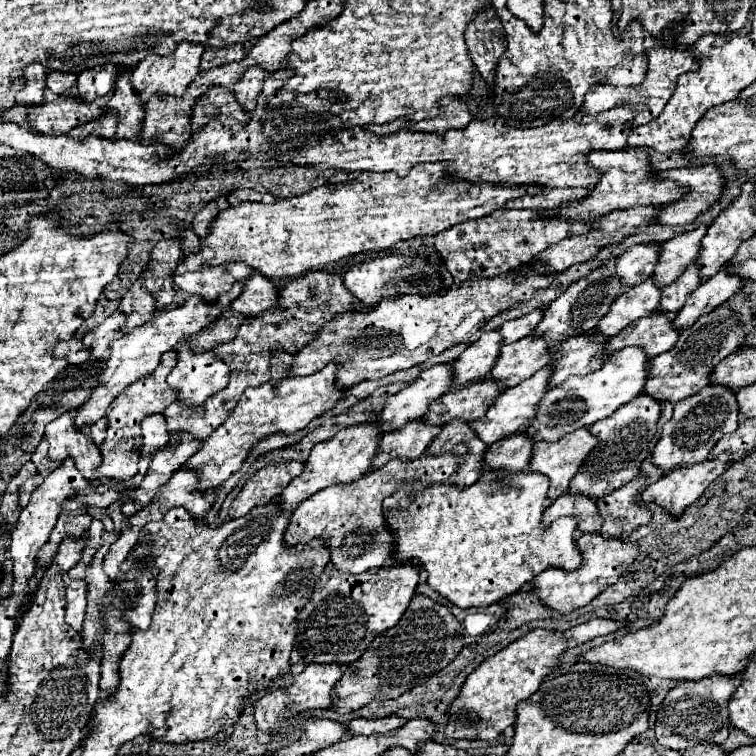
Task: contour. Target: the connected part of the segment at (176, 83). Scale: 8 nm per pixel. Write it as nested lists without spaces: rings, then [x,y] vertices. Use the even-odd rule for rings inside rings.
[[[182,41],[182,43],[178,43],[176,51],[170,53],[170,55],[148,55],[146,59],[142,59],[132,71],[132,87],[140,93],[142,103],[146,103],[146,99],[150,95],[176,95],[176,97],[182,97],[184,89],[190,85],[190,81],[200,71],[202,53],[204,53],[204,45]]]

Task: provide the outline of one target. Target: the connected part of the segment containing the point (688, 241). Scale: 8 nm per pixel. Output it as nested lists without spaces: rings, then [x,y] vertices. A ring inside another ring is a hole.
[[[700,225],[694,231],[678,233],[676,237],[662,243],[662,255],[652,275],[658,287],[670,285],[674,279],[678,279],[678,275],[682,275],[682,271],[686,271],[690,263],[696,261],[700,251],[700,241],[706,235],[706,231],[708,231],[708,225]]]

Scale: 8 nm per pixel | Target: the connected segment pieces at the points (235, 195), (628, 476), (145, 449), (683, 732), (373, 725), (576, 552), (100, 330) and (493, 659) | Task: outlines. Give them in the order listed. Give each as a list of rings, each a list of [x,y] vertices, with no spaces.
[[[234,189],[230,195],[228,195],[228,201],[230,205],[238,205],[242,201],[262,201],[262,203],[274,203],[276,199],[270,195],[270,193],[258,193],[254,189]]]
[[[642,393],[632,401],[624,403],[622,407],[618,407],[618,411],[614,411],[608,419],[594,423],[590,431],[598,435],[598,449],[590,453],[590,459],[586,459],[582,471],[572,479],[568,491],[582,491],[582,495],[600,499],[616,487],[622,487],[628,481],[632,481],[640,473],[642,461],[650,455],[648,443],[656,435],[656,423],[660,413],[660,403],[656,399],[650,399],[650,395]]]
[[[150,415],[142,421],[142,437],[144,437],[144,445],[142,445],[142,453],[152,453],[160,447],[164,447],[170,439],[170,431],[168,431],[168,423],[164,419],[164,415]]]
[[[710,675],[698,681],[680,681],[674,689],[668,691],[664,697],[658,713],[656,713],[656,741],[666,749],[690,749],[702,743],[716,743],[720,745],[730,733],[730,721],[726,703],[730,695],[736,691],[740,683],[738,675]]]
[[[390,715],[390,717],[382,717],[382,719],[352,719],[346,729],[350,735],[376,735],[376,733],[386,733],[390,729],[402,727],[402,723],[406,723],[406,719]]]
[[[484,471],[484,475],[468,487],[456,483],[432,483],[424,487],[420,481],[404,481],[402,493],[384,499],[386,523],[396,533],[394,553],[400,561],[422,565],[428,571],[428,583],[462,609],[496,603],[498,599],[520,591],[546,567],[572,571],[582,563],[582,553],[574,541],[578,519],[560,517],[550,525],[542,523],[548,487],[550,479],[534,471]]]
[[[114,311],[110,317],[104,319],[104,323],[100,323],[98,327],[94,327],[90,333],[84,335],[84,343],[86,347],[92,349],[92,357],[94,359],[108,359],[110,357],[110,345],[112,341],[120,339],[124,335],[122,327],[126,323],[128,315],[122,311]]]
[[[590,619],[568,631],[534,629],[512,641],[496,655],[486,657],[464,681],[458,697],[448,707],[448,723],[444,725],[444,735],[452,739],[482,739],[486,743],[494,741],[506,727],[516,719],[516,705],[538,691],[542,679],[550,675],[558,663],[558,655],[574,645],[586,643],[598,635],[610,635],[624,623],[610,619]]]

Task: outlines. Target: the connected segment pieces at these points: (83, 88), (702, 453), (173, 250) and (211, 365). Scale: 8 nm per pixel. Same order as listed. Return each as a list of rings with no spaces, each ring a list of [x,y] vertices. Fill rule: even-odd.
[[[90,69],[90,71],[82,71],[82,73],[78,75],[78,81],[76,81],[78,93],[80,93],[80,95],[82,95],[82,99],[86,99],[86,101],[94,101],[94,97],[96,97],[94,75],[96,75],[96,69]]]
[[[718,383],[704,387],[702,391],[674,405],[674,415],[662,429],[662,437],[654,447],[652,461],[664,471],[706,461],[708,453],[718,443],[718,439],[726,433],[732,433],[738,427],[738,415],[740,415],[740,407],[734,389]]]
[[[182,237],[162,239],[150,257],[150,267],[144,273],[144,287],[156,297],[156,307],[166,307],[174,301],[172,271],[182,255]]]
[[[188,341],[177,346],[177,363],[168,375],[168,385],[174,389],[176,401],[198,407],[210,395],[226,387],[228,366],[212,351],[192,353]]]

